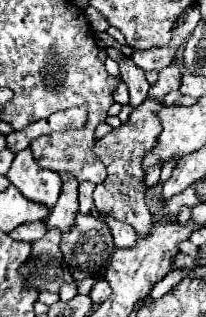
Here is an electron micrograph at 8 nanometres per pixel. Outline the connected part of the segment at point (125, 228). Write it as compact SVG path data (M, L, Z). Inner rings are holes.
M106 216L106 224L110 226L112 236L114 236L114 244L118 248L134 248L136 246L136 232L134 232L134 228L130 228L130 224L110 220L110 216Z

